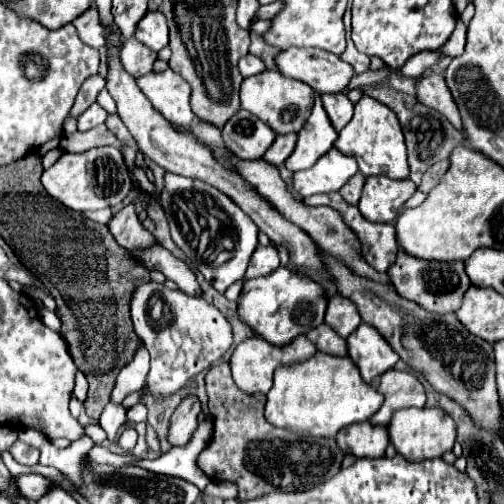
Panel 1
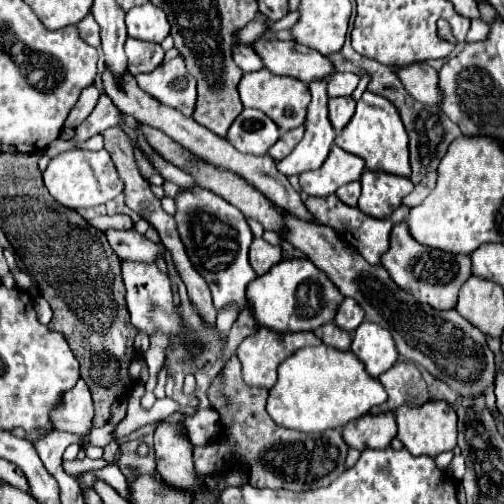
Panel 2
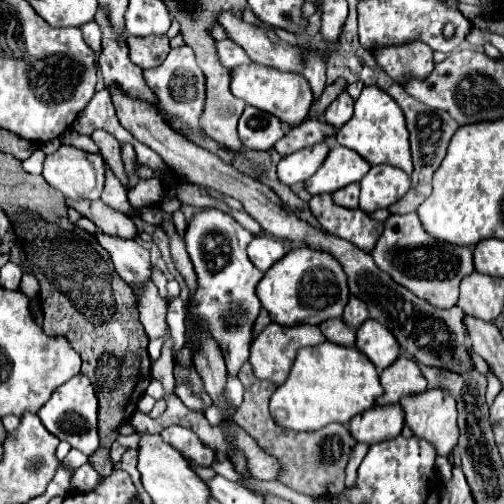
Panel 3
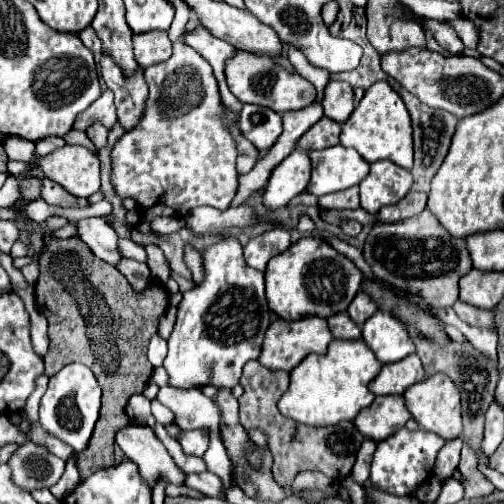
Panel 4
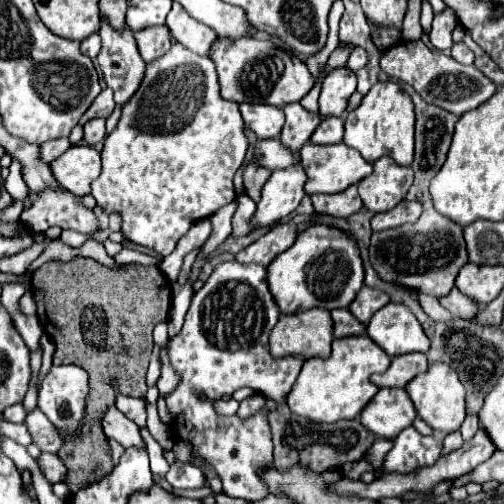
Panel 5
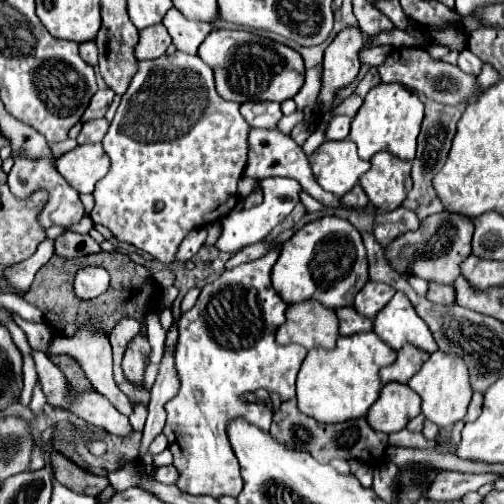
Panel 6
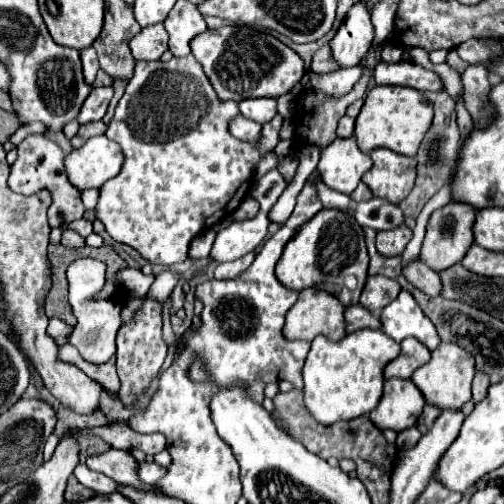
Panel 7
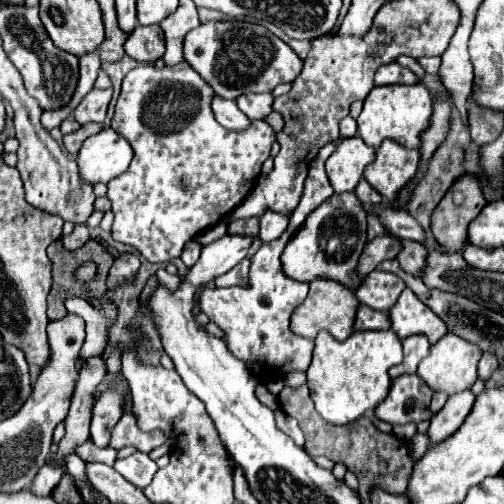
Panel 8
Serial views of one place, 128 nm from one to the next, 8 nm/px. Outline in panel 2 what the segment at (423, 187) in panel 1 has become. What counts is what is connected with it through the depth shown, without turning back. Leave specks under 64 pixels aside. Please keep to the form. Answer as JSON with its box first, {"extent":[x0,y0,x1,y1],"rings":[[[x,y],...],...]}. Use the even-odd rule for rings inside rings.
{"extent":[402,172,436,208],"rings":[[[430,172],[428,176],[424,176],[424,180],[420,182],[420,184],[416,184],[414,186],[414,190],[402,200],[402,204],[404,206],[408,206],[408,208],[414,208],[414,206],[418,206],[430,192],[432,192],[432,188],[434,188],[434,184],[436,184],[436,172]]]}

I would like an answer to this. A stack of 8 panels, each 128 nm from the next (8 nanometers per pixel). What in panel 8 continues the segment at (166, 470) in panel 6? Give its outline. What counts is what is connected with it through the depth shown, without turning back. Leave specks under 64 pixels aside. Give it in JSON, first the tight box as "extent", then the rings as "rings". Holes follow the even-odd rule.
{"extent":[114,452,158,488],"rings":[[[134,452],[132,456],[128,456],[124,460],[116,460],[114,470],[120,472],[134,486],[146,488],[152,482],[152,476],[156,474],[158,466],[156,466],[156,462],[148,454]]]}

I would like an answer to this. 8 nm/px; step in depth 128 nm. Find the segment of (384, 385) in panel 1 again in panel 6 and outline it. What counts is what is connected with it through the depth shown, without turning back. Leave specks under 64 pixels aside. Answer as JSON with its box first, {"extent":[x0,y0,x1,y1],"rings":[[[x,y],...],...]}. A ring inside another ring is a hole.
{"extent":[380,344,428,384],"rings":[[[406,344],[406,348],[398,350],[396,362],[380,370],[382,384],[388,384],[388,382],[406,384],[410,380],[410,376],[414,376],[426,360],[428,360],[428,354],[424,350],[420,350],[412,344]]]}

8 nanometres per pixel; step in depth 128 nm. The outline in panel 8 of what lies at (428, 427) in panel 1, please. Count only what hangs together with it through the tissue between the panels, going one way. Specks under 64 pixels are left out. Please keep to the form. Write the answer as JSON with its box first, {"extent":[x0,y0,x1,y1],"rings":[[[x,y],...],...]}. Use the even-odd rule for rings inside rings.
{"extent":[418,332,482,394],"rings":[[[446,332],[432,348],[430,354],[420,362],[418,366],[418,376],[432,388],[432,390],[442,390],[446,394],[456,394],[462,390],[472,388],[472,384],[478,378],[478,360],[482,352],[476,348],[476,344],[468,344],[464,338]]]}

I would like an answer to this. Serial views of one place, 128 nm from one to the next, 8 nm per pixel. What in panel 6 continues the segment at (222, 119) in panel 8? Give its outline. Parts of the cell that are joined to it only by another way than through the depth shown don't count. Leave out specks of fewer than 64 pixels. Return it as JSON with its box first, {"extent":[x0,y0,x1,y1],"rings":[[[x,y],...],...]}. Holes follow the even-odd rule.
{"extent":[246,128,346,210],"rings":[[[250,128],[248,132],[248,164],[246,164],[246,176],[250,178],[270,178],[270,176],[286,176],[296,180],[304,192],[308,192],[314,200],[318,200],[324,208],[328,210],[340,210],[346,208],[342,204],[342,198],[332,194],[332,192],[324,192],[316,180],[312,180],[312,168],[310,162],[306,158],[306,154],[302,152],[302,148],[298,144],[292,142],[290,136],[278,132],[278,130],[266,130],[266,128]]]}

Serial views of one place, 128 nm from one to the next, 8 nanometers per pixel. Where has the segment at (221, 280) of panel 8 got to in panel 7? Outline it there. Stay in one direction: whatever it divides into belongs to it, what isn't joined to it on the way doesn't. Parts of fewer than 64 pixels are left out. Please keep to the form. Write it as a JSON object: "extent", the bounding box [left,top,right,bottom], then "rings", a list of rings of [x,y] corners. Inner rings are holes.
{"extent":[214,252,254,280],"rings":[[[250,252],[250,254],[246,254],[246,256],[242,256],[242,258],[238,258],[238,260],[234,260],[234,262],[226,262],[226,264],[218,264],[216,266],[216,270],[214,270],[214,278],[216,280],[232,280],[232,278],[236,278],[236,276],[240,276],[242,272],[246,272],[246,268],[252,264],[252,260],[254,260],[254,252]]]}

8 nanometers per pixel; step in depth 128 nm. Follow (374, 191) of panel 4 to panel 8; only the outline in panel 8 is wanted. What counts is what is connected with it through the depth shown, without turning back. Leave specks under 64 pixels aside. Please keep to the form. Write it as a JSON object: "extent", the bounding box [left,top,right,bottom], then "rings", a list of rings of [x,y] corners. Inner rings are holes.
{"extent":[364,140,420,200],"rings":[[[384,140],[376,150],[376,160],[364,170],[364,178],[386,200],[394,200],[398,192],[416,174],[420,152],[404,148],[394,140]]]}

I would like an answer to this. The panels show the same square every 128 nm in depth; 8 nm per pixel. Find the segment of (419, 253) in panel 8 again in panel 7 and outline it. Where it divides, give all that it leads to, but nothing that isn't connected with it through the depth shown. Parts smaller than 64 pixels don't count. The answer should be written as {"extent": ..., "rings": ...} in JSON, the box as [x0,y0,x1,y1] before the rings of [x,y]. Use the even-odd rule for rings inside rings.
{"extent":[402,258,440,296],"rings":[[[414,258],[410,264],[402,268],[408,282],[412,282],[416,288],[420,288],[428,296],[440,296],[440,276],[432,268],[428,268],[420,258]]]}

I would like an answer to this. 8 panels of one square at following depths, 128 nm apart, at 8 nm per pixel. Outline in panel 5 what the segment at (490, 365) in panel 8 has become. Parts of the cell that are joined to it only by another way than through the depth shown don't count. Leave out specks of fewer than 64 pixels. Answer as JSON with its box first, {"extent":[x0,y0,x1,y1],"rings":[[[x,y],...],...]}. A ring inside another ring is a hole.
{"extent":[460,414,478,440],"rings":[[[468,414],[468,416],[466,416],[466,420],[464,420],[464,424],[460,426],[462,438],[464,438],[464,440],[470,440],[470,438],[476,434],[476,430],[478,430],[478,418]]]}

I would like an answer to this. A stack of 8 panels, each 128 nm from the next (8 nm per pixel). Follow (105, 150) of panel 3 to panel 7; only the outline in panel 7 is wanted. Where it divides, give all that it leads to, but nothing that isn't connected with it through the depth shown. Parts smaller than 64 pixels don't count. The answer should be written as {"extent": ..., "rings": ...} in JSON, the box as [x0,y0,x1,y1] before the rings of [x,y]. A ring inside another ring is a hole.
{"extent":[70,120,106,148],"rings":[[[100,120],[100,122],[88,122],[88,124],[80,126],[78,134],[70,140],[70,144],[72,144],[72,148],[80,148],[88,138],[100,136],[100,134],[104,134],[104,132],[106,132],[106,124],[104,124],[102,120]]]}

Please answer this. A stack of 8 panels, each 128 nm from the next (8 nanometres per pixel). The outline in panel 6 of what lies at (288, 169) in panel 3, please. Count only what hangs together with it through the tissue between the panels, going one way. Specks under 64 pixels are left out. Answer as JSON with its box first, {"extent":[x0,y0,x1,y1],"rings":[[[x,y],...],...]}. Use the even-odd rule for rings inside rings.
{"extent":[216,178,300,252],"rings":[[[264,178],[260,182],[262,186],[262,194],[264,194],[264,202],[260,206],[254,206],[252,210],[248,212],[230,212],[228,216],[224,216],[224,220],[220,222],[222,224],[222,234],[216,242],[216,248],[220,252],[240,252],[242,248],[250,246],[250,244],[256,244],[256,242],[262,242],[276,224],[280,224],[290,212],[292,208],[300,202],[298,194],[300,194],[300,184],[296,184],[296,180],[288,180],[288,178]]]}

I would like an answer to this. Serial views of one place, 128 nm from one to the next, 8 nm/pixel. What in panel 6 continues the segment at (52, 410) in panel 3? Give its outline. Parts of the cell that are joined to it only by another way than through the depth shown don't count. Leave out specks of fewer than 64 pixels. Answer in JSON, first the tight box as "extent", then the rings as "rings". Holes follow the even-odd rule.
{"extent":[32,352,72,408],"rings":[[[32,352],[32,356],[36,362],[36,372],[38,372],[38,378],[40,378],[40,384],[46,394],[48,404],[68,408],[72,398],[68,394],[68,380],[60,372],[60,368],[56,364],[52,364],[48,360],[48,356],[42,352]]]}

